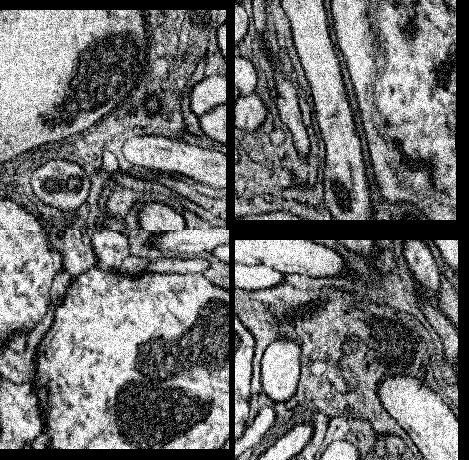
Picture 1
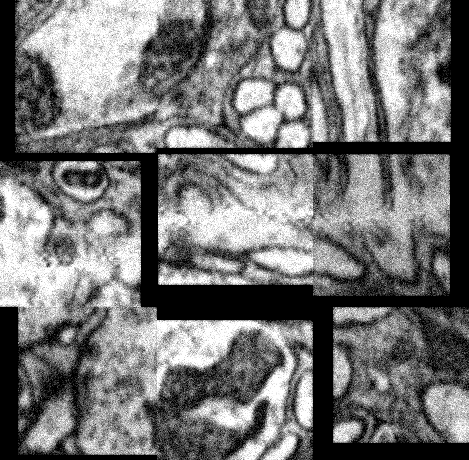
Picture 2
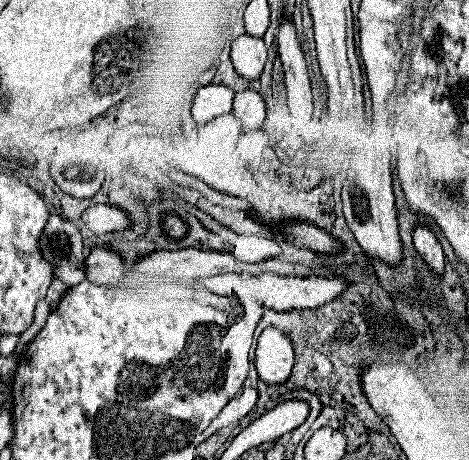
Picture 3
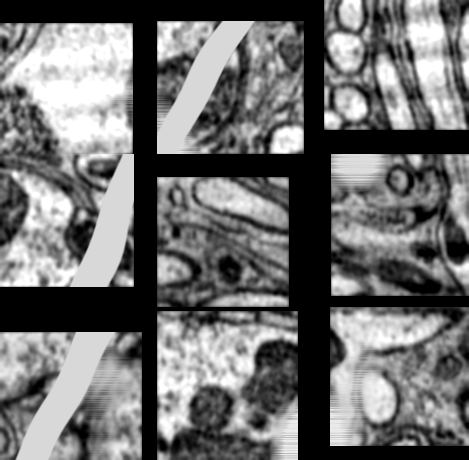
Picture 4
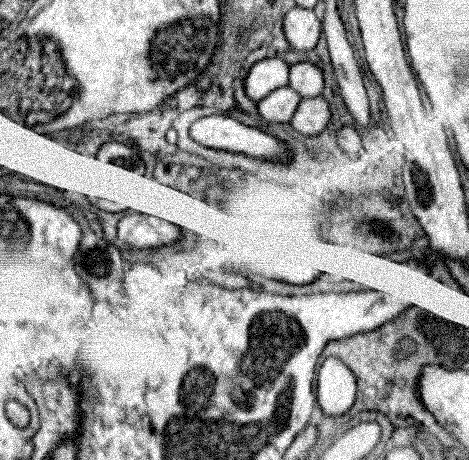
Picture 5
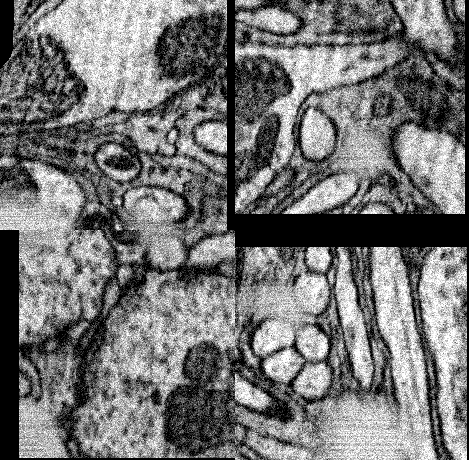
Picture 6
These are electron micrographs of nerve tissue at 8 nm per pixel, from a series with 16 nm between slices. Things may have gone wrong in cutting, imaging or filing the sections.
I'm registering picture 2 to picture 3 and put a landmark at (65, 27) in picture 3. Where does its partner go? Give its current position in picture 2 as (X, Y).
(118, 26)

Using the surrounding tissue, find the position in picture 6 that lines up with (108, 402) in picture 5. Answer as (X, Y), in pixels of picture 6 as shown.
(112, 373)

